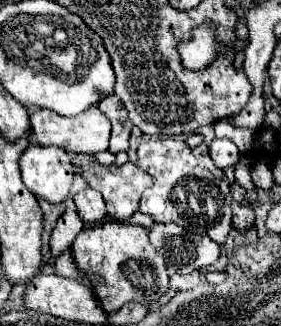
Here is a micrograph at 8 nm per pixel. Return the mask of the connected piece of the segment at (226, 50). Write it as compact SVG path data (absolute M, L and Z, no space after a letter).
M241 18L235 24L233 44L219 40L213 22L205 22L203 26L197 26L193 30L193 36L189 40L177 42L177 52L181 56L181 64L185 70L201 72L205 68L211 68L213 62L219 58L225 58L229 54L237 56L247 48L247 42L249 42L249 30Z

